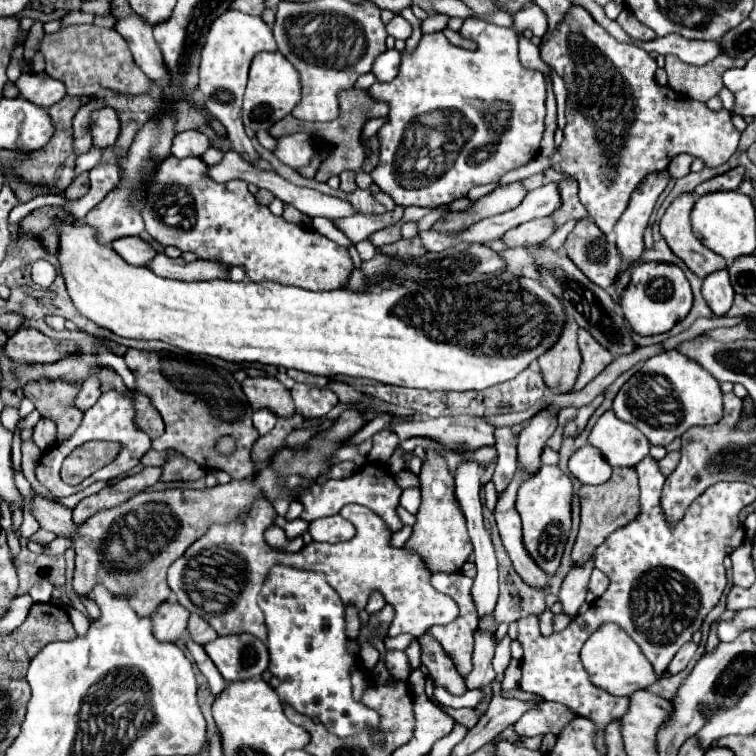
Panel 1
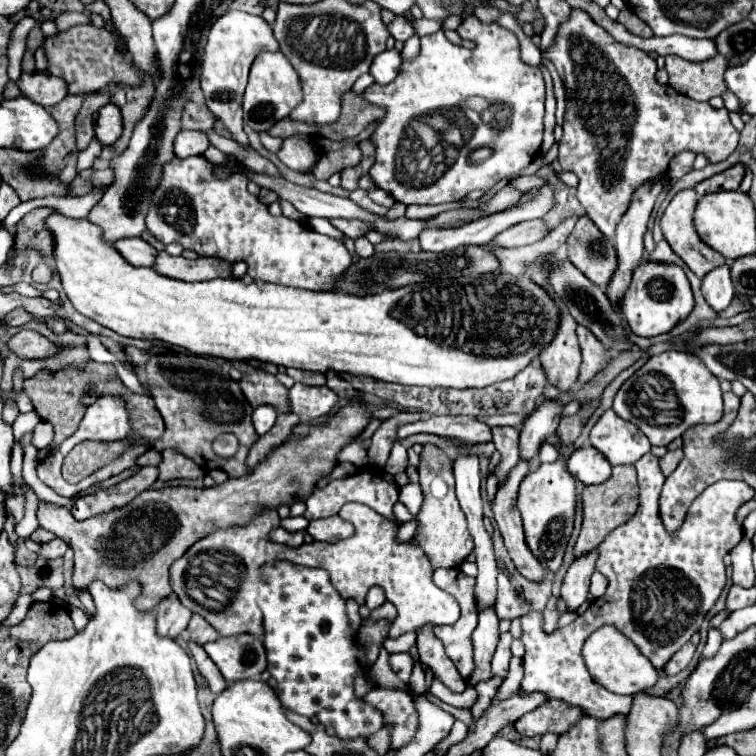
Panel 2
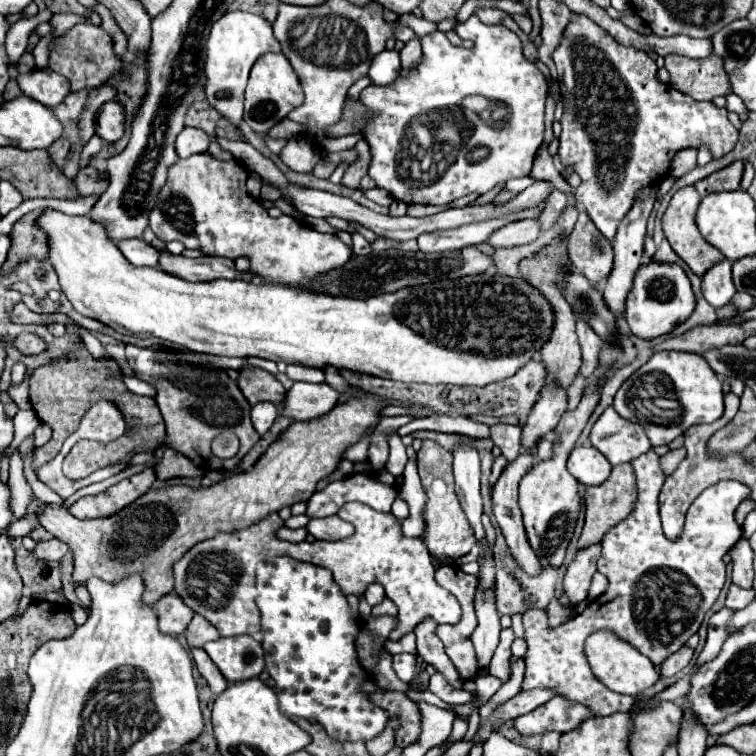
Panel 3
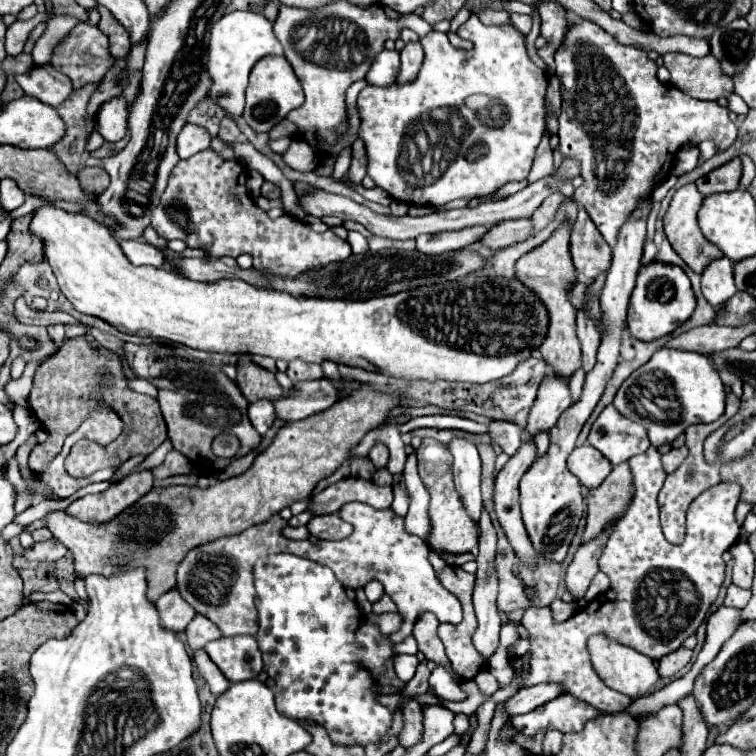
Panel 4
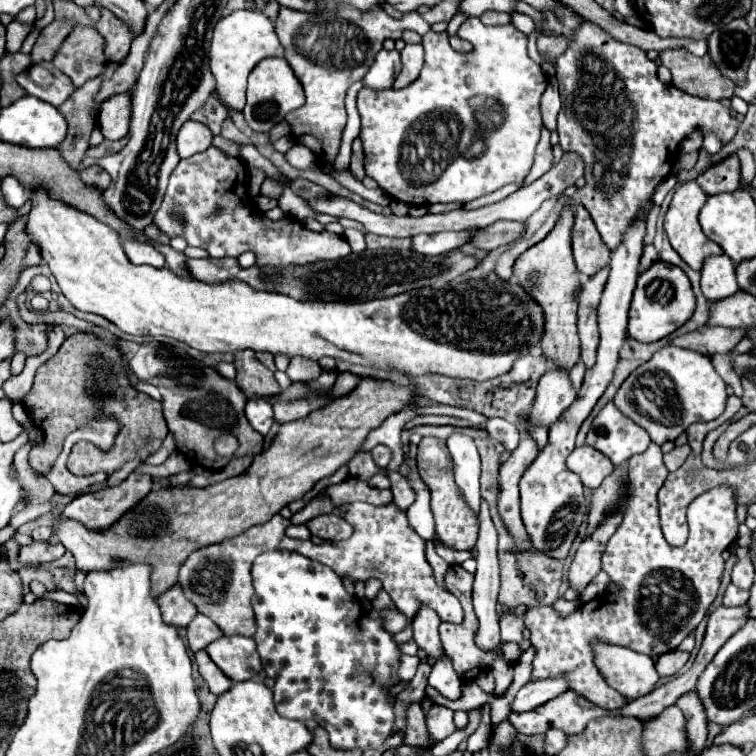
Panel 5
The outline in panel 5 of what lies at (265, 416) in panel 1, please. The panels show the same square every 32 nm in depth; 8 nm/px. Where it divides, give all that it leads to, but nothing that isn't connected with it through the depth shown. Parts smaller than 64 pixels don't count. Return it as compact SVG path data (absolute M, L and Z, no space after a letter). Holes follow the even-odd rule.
M250 398L246 402L246 416L248 416L248 422L252 424L252 428L258 430L260 434L268 434L270 426L274 424L272 406L264 398L256 398L256 400Z

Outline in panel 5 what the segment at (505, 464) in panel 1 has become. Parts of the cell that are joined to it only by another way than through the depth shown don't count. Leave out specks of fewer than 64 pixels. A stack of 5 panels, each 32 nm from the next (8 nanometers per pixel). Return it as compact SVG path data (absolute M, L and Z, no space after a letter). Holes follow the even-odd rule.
M486 418L486 432L492 440L502 442L508 450L514 450L520 440L520 432L514 424L506 422L504 418Z

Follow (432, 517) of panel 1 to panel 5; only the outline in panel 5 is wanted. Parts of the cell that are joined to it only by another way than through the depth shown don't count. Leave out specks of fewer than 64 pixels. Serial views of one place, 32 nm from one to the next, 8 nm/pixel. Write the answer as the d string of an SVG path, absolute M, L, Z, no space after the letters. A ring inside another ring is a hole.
M434 436L422 438L418 444L418 474L424 478L430 494L432 494L432 514L436 522L436 538L456 550L470 550L476 544L478 538L478 514L472 516L468 512L468 506L464 504L464 496L460 496L460 490L456 488L456 480L452 480L452 458L446 448L446 444Z

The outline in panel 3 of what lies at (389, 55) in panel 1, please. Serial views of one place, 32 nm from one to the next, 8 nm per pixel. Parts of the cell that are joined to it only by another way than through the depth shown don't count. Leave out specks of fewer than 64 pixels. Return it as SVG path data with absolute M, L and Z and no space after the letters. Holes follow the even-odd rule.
M384 50L374 56L372 66L368 70L368 78L372 84L386 86L392 84L400 74L400 56L396 50Z

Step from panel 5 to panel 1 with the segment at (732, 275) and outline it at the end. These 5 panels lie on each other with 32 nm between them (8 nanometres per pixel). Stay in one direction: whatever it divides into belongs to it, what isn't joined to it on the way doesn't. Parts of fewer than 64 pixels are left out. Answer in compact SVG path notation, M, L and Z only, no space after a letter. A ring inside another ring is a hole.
M726 268L716 270L704 278L702 296L716 316L724 316L728 312L734 300L734 288L730 284L730 276Z

